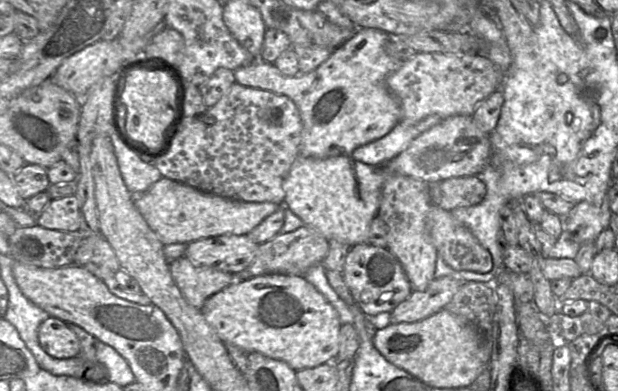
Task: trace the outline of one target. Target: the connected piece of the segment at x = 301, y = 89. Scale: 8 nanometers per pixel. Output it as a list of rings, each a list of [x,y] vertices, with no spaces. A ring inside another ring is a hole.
[[[357,28],[353,37],[307,74],[286,76],[274,63],[261,59],[232,71],[239,84],[286,95],[295,102],[303,123],[301,156],[351,156],[357,147],[382,138],[402,120],[399,100],[388,88],[387,78],[404,61],[386,53],[388,36],[378,29]]]

